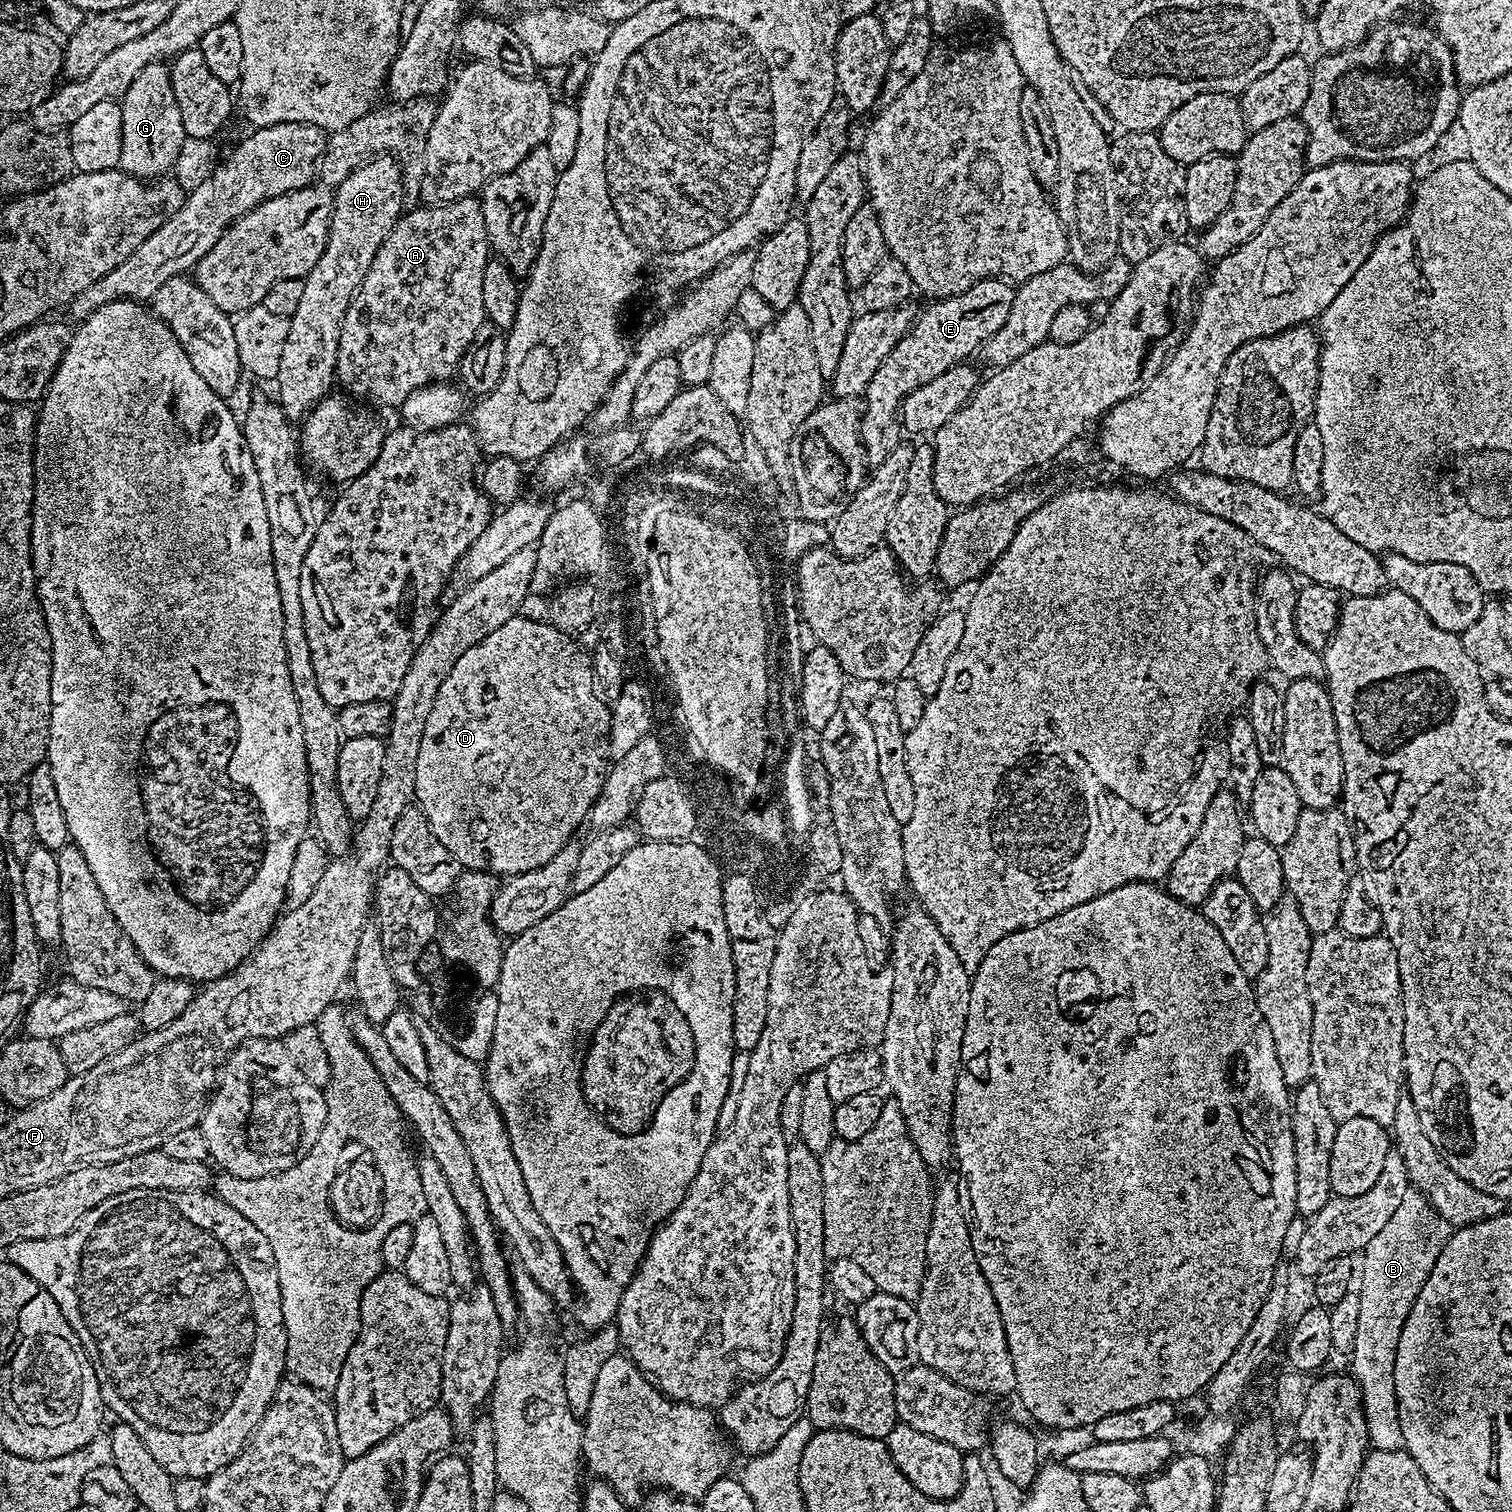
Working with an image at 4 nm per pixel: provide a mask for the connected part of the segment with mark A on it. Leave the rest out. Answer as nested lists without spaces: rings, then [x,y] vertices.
[[[475,195],[463,196],[462,199],[449,204],[419,207],[413,212],[411,210],[405,211],[390,230],[388,237],[382,242],[366,278],[360,283],[360,289],[353,296],[344,312],[344,321],[340,327],[340,341],[336,347],[335,379],[337,381],[348,380],[348,384],[352,384],[352,388],[356,388],[356,398],[361,401],[373,400],[374,403],[385,404],[392,410],[399,409],[400,405],[406,402],[406,398],[419,391],[420,388],[440,386],[448,382],[451,376],[455,377],[459,373],[460,363],[466,350],[479,337],[480,329],[486,324],[484,299],[482,298],[482,278],[490,259],[490,245],[479,199]]]

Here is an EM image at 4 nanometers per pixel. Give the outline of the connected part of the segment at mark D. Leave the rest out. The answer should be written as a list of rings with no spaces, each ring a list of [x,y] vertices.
[[[518,614],[510,622],[498,626],[494,634],[482,638],[446,674],[446,682],[438,686],[438,694],[430,706],[426,726],[418,746],[416,763],[415,803],[426,814],[430,830],[450,850],[457,864],[473,872],[491,872],[497,877],[513,878],[521,876],[535,868],[546,867],[547,863],[566,844],[577,835],[576,827],[588,816],[592,803],[599,801],[600,789],[606,775],[606,753],[608,751],[608,727],[612,717],[609,705],[596,694],[593,665],[588,665],[585,653],[581,652],[569,637],[564,636],[557,628],[547,622],[529,620],[527,615]]]

